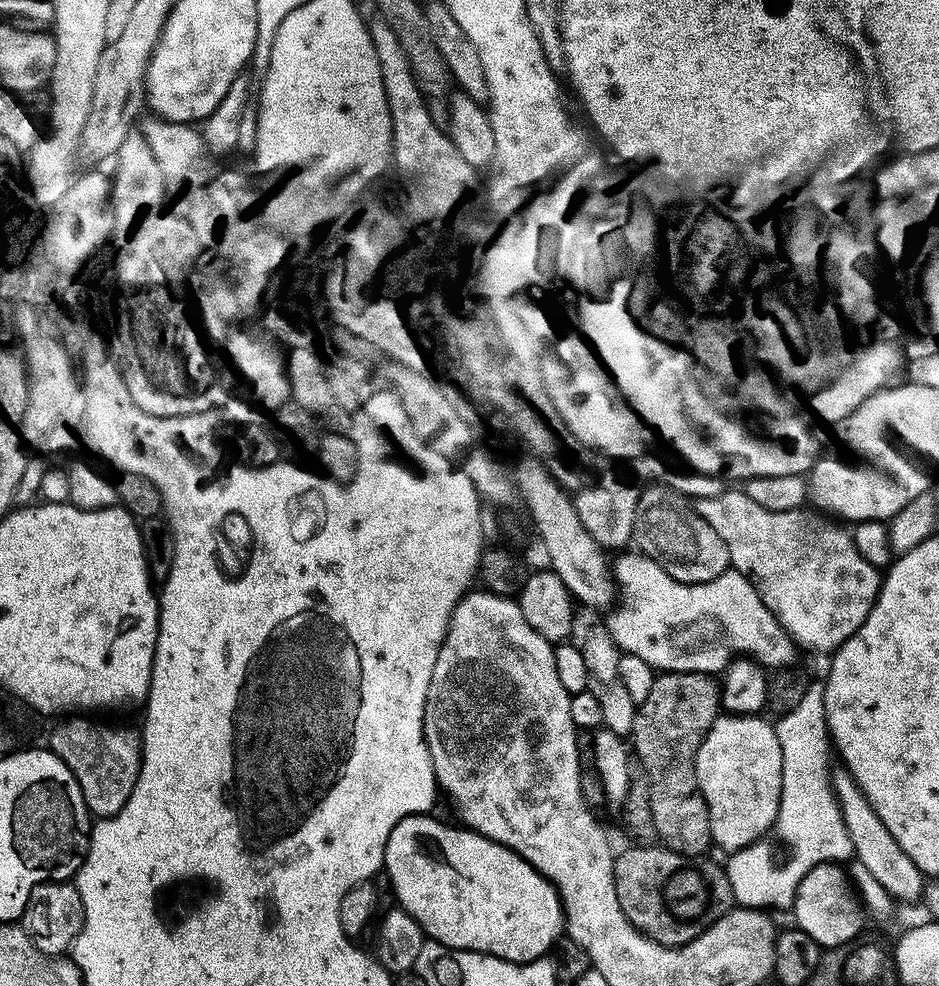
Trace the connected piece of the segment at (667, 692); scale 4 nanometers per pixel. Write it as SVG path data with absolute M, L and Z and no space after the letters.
M665 672L657 675L650 686L650 692L636 709L630 733L630 744L634 749L635 759L648 775L648 785L652 791L650 810L654 810L654 826L658 826L659 843L689 858L702 855L712 844L708 807L696 786L695 761L704 735L722 712L721 685L712 680L715 679L703 672Z

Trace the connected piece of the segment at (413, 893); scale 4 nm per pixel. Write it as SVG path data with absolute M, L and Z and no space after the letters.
M421 814L419 816L407 816L390 830L390 838L384 847L383 871L388 872L392 879L392 888L396 891L395 902L420 924L425 937L431 938L435 943L449 950L467 950L470 952L482 952L486 956L497 956L503 960L512 960L516 964L527 964L529 960L538 960L545 955L544 952L559 936L562 936L562 909L560 907L560 896L556 893L556 887L543 876L530 862L526 862L516 852L502 847L498 842L488 840L484 836L469 830L467 827L451 828L440 820L435 820L435 815Z

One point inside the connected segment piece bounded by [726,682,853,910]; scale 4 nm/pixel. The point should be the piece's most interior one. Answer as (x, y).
(809, 820)

